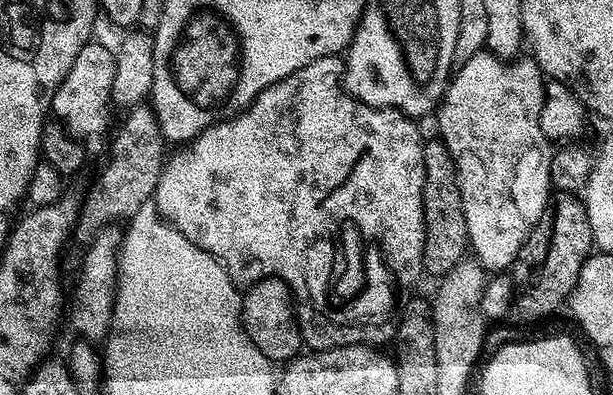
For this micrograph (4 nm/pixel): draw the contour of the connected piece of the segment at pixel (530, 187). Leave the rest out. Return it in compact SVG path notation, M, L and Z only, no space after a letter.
M480 51L462 62L454 70L453 76L447 82L447 90L443 92L443 100L437 106L437 118L439 117L438 140L449 147L449 151L455 160L455 170L459 176L459 190L461 191L461 207L467 224L467 239L473 250L474 260L478 261L487 271L507 271L515 264L515 256L521 251L525 239L533 231L535 224L541 219L543 212L553 197L553 186L551 183L551 158L553 156L552 142L547 140L545 131L541 131L541 107L543 106L543 91L545 88L545 74L539 64L533 59L519 61L520 59L507 60L496 57L494 53Z

